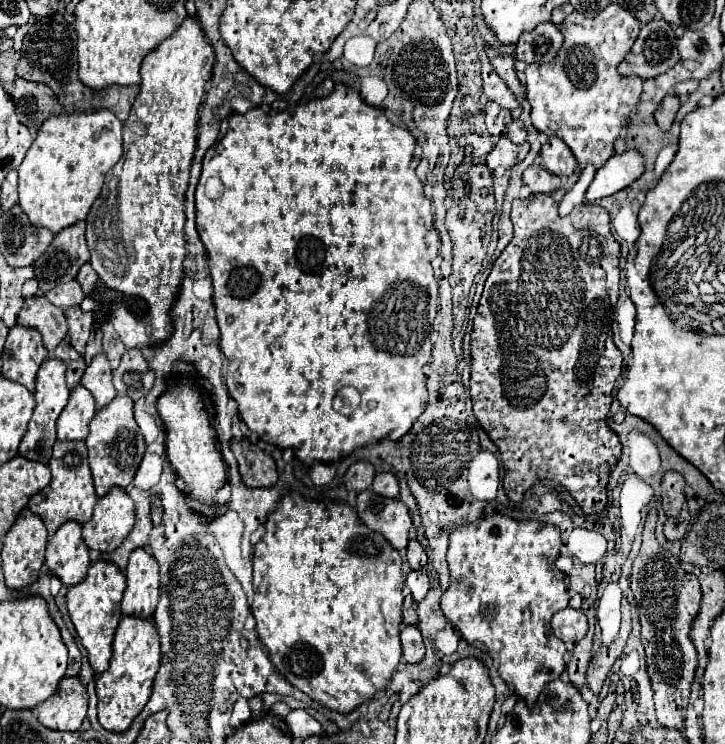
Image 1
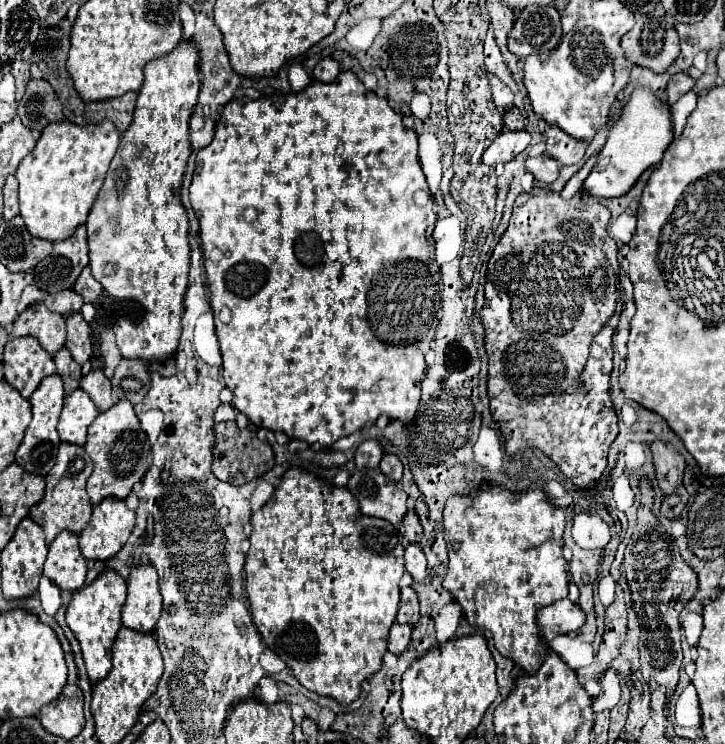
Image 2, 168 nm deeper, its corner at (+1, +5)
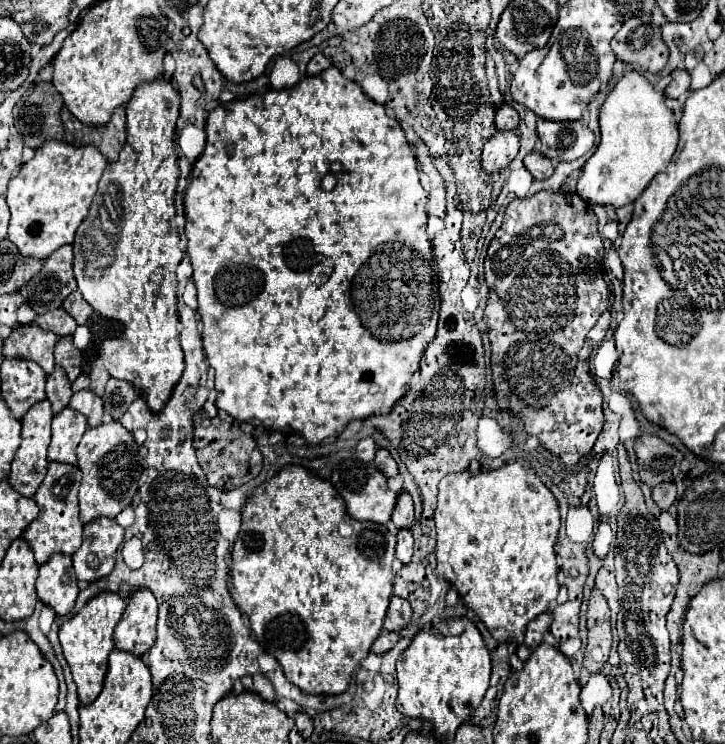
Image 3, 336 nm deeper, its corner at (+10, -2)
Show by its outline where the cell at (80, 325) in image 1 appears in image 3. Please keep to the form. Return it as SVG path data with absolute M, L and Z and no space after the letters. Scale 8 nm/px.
M61 337L55 345L55 361L65 369L69 381L73 383L81 373L81 351L73 345L73 337Z

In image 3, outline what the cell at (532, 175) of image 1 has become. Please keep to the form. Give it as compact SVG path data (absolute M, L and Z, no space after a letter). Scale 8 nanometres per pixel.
M529 153L525 157L525 167L529 169L529 173L533 175L533 179L547 179L553 175L555 167L553 167L553 161L549 161L545 155L541 153Z

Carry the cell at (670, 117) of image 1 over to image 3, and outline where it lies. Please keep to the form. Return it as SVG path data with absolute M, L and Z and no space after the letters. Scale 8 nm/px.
M675 69L671 73L671 83L667 85L665 89L665 95L669 99L677 99L681 93L689 91L689 85L691 85L691 75L687 69Z

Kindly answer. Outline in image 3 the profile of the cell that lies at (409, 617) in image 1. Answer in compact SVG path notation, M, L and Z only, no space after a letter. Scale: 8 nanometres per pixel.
M391 597L391 605L385 617L385 631L401 631L411 619L411 605L401 597Z

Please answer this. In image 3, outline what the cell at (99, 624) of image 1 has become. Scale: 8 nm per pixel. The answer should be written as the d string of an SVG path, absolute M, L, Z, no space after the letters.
M105 591L93 597L71 621L63 623L59 629L61 649L71 667L81 705L93 703L103 689L103 679L107 673L107 657L113 651L113 629L121 621L125 607L127 603L117 593Z

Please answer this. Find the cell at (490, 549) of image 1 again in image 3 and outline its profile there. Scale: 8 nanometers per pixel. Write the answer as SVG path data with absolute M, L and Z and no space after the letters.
M515 459L513 463L507 463L507 465L503 465L499 469L493 469L493 471L479 471L479 473L473 475L467 469L467 471L461 471L461 473L449 473L449 475L445 475L441 479L441 483L439 483L439 499L437 499L437 507L435 507L435 515L433 515L435 529L437 529L437 551L435 551L437 553L437 571L451 585L457 587L457 591L463 597L465 605L479 615L479 619L487 625L487 629L491 631L491 635L497 641L515 641L515 643L521 643L529 619L537 617L539 613L545 613L555 603L555 597L559 593L559 583L557 583L557 571L559 571L559 567L557 567L557 561L555 561L555 549L553 549L553 545L557 543L559 519L561 517L559 517L557 499L545 487L545 483L537 477L537 473L531 467L531 463L525 461L525 459Z

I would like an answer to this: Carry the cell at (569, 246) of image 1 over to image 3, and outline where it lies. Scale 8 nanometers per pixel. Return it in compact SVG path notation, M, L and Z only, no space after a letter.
M539 191L533 197L509 203L503 225L493 237L485 257L485 279L489 285L485 323L493 349L491 369L497 403L521 419L525 433L535 435L543 447L561 457L567 469L575 467L577 461L591 451L603 427L603 395L589 373L591 353L581 353L577 361L587 333L593 329L599 315L611 307L603 253L597 217L587 201L577 193L565 197L561 191Z

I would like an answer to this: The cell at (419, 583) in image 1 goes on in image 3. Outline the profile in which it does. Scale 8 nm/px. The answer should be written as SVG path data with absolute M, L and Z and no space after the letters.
M409 529L397 531L397 557L401 563L409 563L413 557L413 535Z

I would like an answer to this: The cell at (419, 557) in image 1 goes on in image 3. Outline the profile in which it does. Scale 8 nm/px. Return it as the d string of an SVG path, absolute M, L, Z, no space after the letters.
M407 491L399 493L391 521L395 523L397 529L411 529L411 525L413 525L413 501L411 501L411 495Z

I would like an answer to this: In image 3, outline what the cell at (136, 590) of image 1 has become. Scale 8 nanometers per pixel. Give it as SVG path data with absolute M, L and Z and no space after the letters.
M149 589L133 593L127 609L115 627L115 649L141 657L153 647L157 637L157 599Z

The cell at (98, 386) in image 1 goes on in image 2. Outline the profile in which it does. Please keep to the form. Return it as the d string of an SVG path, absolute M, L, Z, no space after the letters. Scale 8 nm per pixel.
M92 368L80 382L80 388L86 390L90 394L90 398L94 400L96 408L100 412L108 410L114 400L112 400L112 394L110 394L110 380L104 376L102 368Z

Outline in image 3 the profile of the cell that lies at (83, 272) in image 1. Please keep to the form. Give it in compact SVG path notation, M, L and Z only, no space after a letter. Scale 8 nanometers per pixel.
M73 291L73 293L65 299L63 309L77 321L77 325L83 325L83 323L89 319L89 315L93 313L91 305L83 299L83 295L81 295L79 291Z

